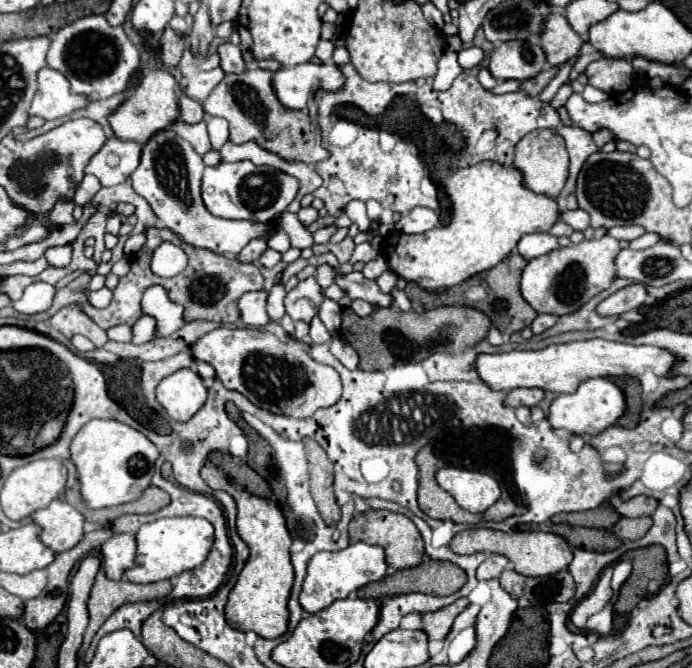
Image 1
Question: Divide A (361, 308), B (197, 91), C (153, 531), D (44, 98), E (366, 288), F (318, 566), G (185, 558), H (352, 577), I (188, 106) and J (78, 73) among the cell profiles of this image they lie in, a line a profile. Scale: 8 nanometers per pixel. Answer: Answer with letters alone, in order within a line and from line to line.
A
B
C G
D
E
F H
I
J

